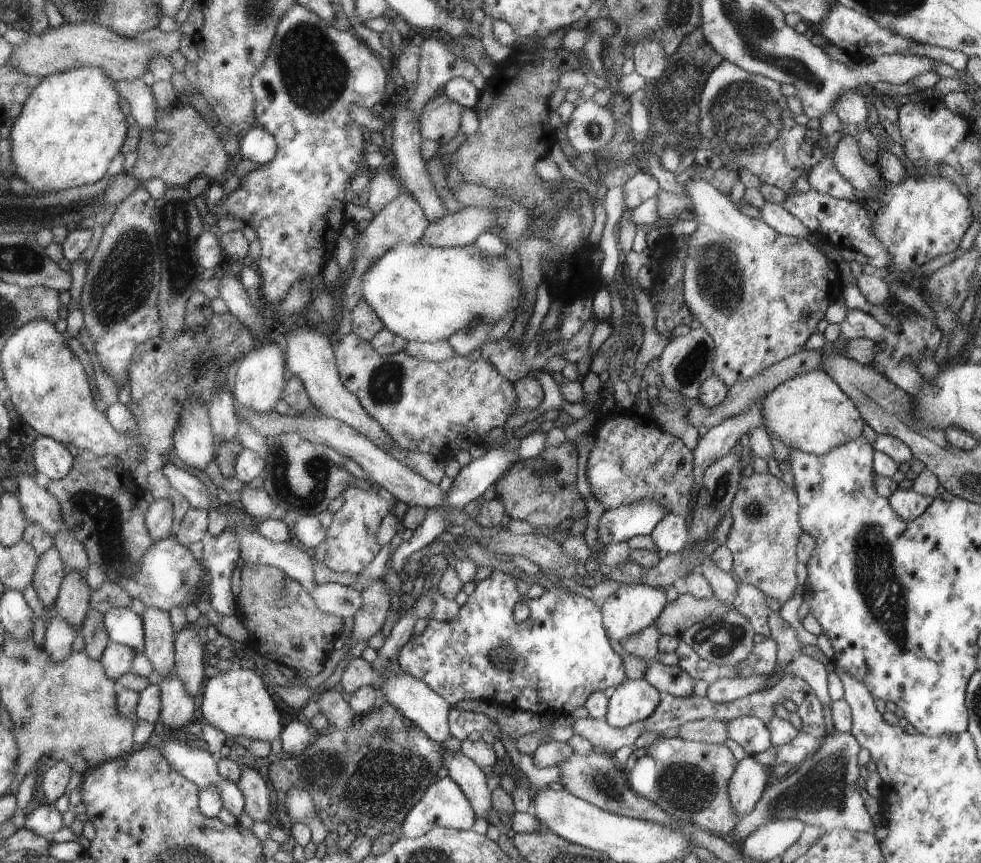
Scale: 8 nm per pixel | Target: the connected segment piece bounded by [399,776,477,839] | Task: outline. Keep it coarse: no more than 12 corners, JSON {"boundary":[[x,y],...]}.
{"boundary":[[449,777],[434,781],[412,807],[401,836],[436,826],[470,831],[477,814]]}

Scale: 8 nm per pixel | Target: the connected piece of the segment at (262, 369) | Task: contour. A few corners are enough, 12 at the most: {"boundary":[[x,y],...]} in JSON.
{"boundary":[[256,342],[232,380],[240,405],[276,411],[287,386],[284,354]]}

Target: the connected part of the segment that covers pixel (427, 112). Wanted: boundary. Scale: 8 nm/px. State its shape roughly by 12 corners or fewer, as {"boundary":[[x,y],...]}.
{"boundary":[[439,94],[419,116],[424,139],[440,146],[460,132],[463,108]]}

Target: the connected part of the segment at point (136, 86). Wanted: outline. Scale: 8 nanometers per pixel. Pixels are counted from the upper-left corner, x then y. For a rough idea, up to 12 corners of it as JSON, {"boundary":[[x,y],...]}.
{"boundary":[[143,78],[117,81],[142,130],[159,120],[154,94]]}

